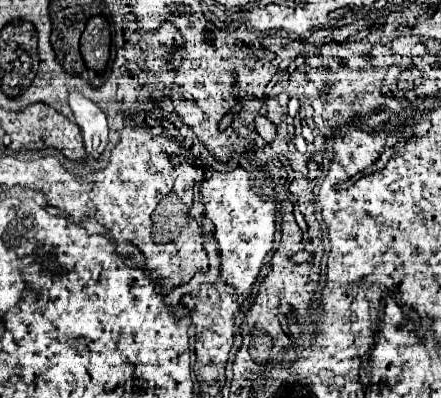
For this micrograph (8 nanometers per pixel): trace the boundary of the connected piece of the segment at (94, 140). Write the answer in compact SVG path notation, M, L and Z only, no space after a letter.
M71 92L69 104L71 104L73 116L75 116L75 124L81 130L87 154L91 158L99 160L107 148L107 142L109 142L109 138L107 138L109 128L107 128L105 114L101 112L101 108L97 104L93 104L91 100L83 98L77 92Z

